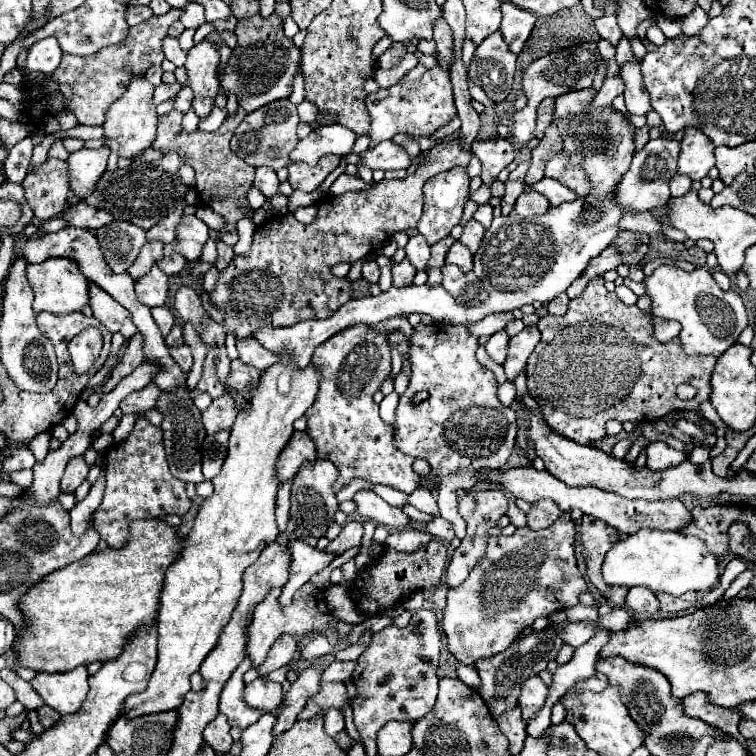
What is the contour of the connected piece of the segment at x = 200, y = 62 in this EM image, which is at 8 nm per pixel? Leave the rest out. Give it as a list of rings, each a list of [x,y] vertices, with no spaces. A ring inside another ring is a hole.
[[[203,39],[201,43],[189,49],[185,69],[189,75],[189,87],[195,93],[193,109],[199,117],[209,115],[213,99],[219,93],[217,63],[219,63],[219,51],[217,45],[211,43],[209,39]]]

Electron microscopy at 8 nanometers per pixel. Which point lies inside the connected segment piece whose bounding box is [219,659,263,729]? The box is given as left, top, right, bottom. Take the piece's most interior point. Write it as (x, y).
(231, 704)

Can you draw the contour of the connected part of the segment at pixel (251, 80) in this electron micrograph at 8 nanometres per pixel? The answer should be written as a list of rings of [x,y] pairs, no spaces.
[[[277,13],[263,19],[255,15],[251,19],[241,19],[235,29],[237,47],[233,49],[229,61],[221,73],[221,85],[225,93],[235,93],[239,105],[251,113],[271,101],[291,95],[293,75],[301,65],[301,51],[293,45],[291,39],[283,35],[283,23]]]

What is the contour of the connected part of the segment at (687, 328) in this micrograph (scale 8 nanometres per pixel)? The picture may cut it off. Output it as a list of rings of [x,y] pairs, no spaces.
[[[659,265],[643,279],[643,285],[651,299],[651,313],[681,323],[679,339],[687,355],[701,353],[719,357],[727,347],[737,343],[739,333],[747,327],[747,311],[739,293],[735,289],[721,291],[705,267],[695,267],[687,273],[677,265]]]

